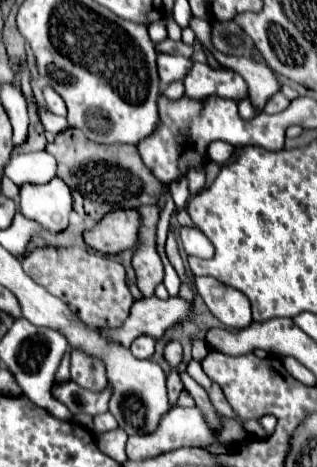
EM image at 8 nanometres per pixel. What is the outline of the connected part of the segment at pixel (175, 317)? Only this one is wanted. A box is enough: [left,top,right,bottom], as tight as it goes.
[104,298,192,346]

